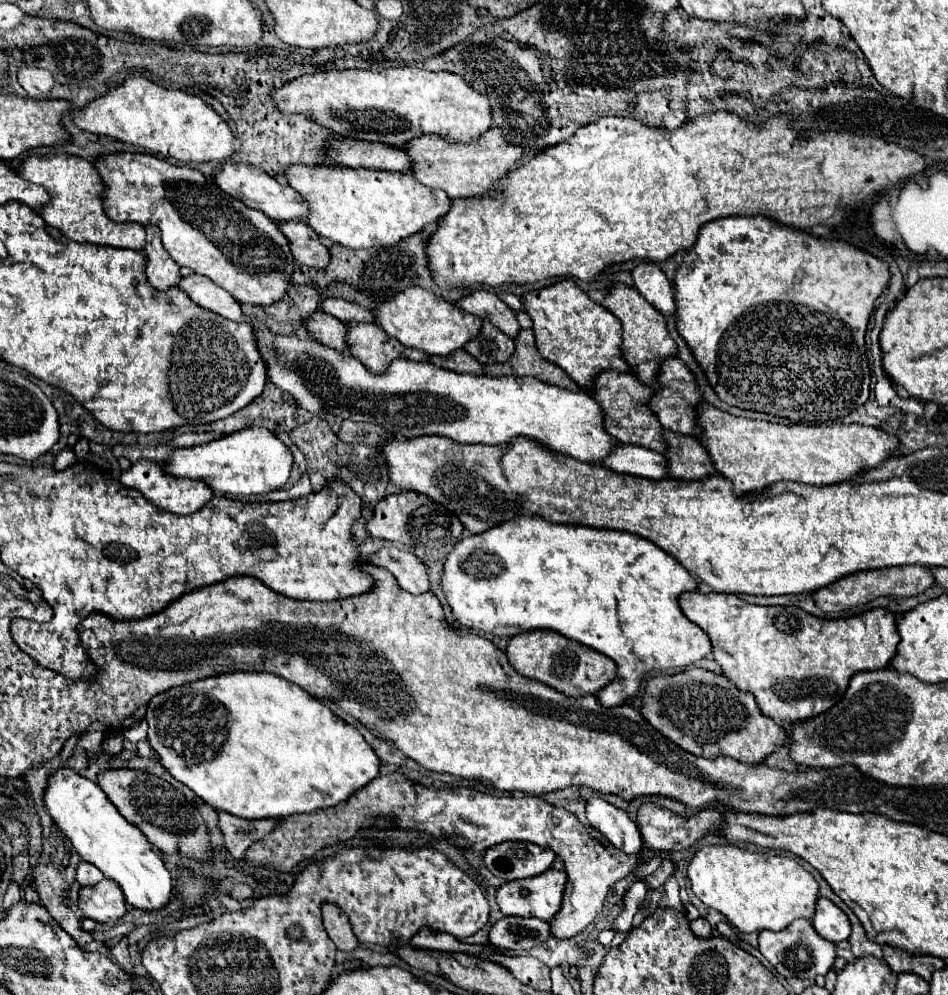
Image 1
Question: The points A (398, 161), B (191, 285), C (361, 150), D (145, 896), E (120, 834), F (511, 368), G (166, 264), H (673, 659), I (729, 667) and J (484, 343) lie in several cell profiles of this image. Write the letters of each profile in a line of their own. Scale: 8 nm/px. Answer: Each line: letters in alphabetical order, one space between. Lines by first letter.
A C
B
D E
F
G
H
I
J

